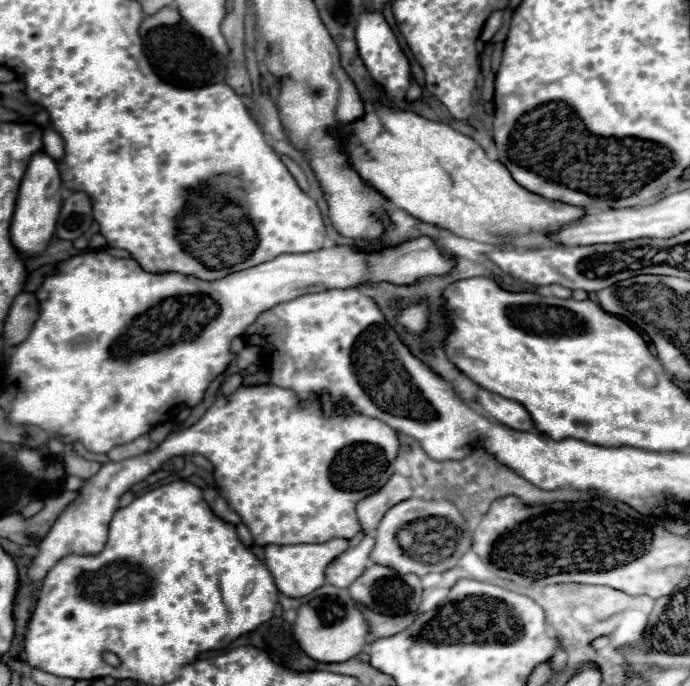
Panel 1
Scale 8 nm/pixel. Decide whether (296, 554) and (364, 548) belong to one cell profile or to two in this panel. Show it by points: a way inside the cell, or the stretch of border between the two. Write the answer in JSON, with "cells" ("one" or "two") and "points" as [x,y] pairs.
{"cells":"two","points":[[325,581],[325,569],[329,566],[329,563],[332,563],[333,559],[336,559],[339,555],[341,555],[341,553],[344,553],[350,546]]}

